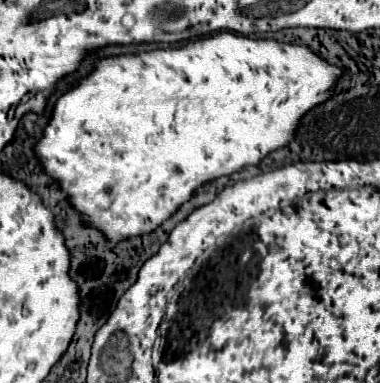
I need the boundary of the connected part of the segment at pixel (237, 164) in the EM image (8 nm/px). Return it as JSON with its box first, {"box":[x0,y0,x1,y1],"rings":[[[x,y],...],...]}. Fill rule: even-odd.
{"box":[34,32,342,242],"rings":[[[218,32],[218,34],[198,38],[174,48],[158,48],[158,50],[148,50],[148,52],[138,52],[138,54],[104,56],[94,62],[94,70],[88,76],[84,76],[80,82],[76,82],[66,94],[62,94],[56,100],[52,108],[52,116],[48,124],[44,126],[42,138],[34,146],[36,148],[34,154],[40,166],[44,166],[46,174],[50,174],[54,182],[58,182],[58,188],[66,194],[68,202],[78,210],[84,226],[94,226],[96,230],[102,230],[104,238],[110,238],[112,242],[126,240],[140,234],[150,234],[164,220],[168,220],[184,202],[188,202],[194,196],[194,192],[206,182],[212,182],[220,176],[230,176],[234,172],[242,172],[246,166],[256,166],[270,152],[276,152],[288,146],[294,140],[294,134],[300,126],[302,116],[334,96],[334,86],[340,80],[340,76],[342,76],[342,70],[338,66],[320,58],[306,44],[286,44],[272,38],[250,38],[250,36],[242,36],[234,32]]]}

